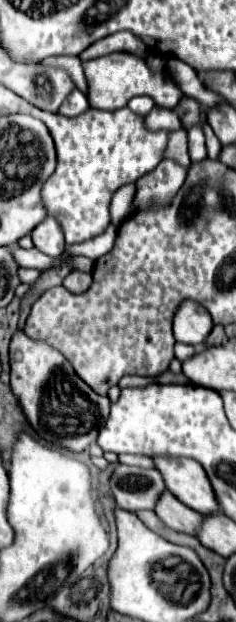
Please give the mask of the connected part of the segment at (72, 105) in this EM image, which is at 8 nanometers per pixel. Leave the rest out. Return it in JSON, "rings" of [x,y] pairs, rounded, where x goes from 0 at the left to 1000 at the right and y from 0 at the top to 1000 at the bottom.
{"rings":[[[318,143],[318,146],[267,162],[267,169],[250,172],[250,182],[275,185],[275,188],[326,188],[326,185],[360,182],[369,175],[377,175],[369,156],[360,156],[335,143]]]}

